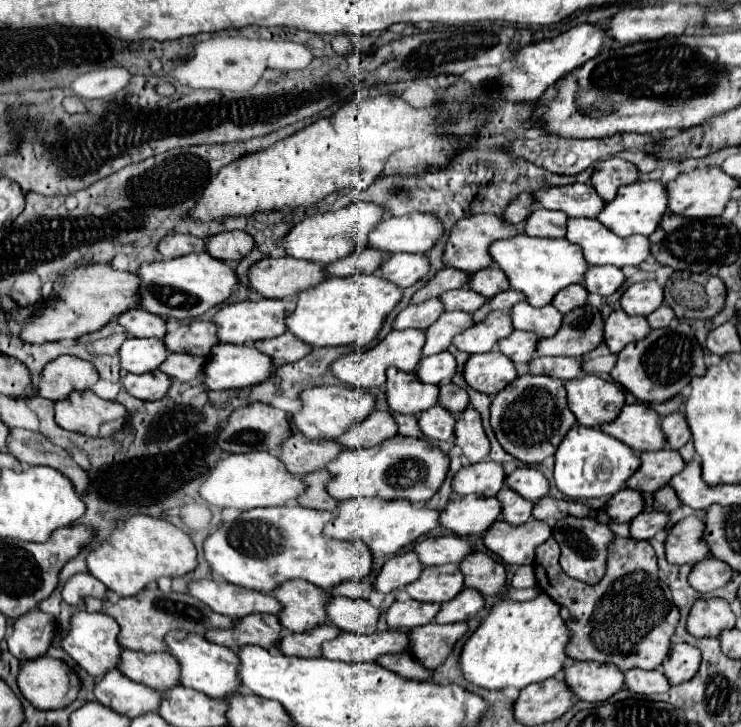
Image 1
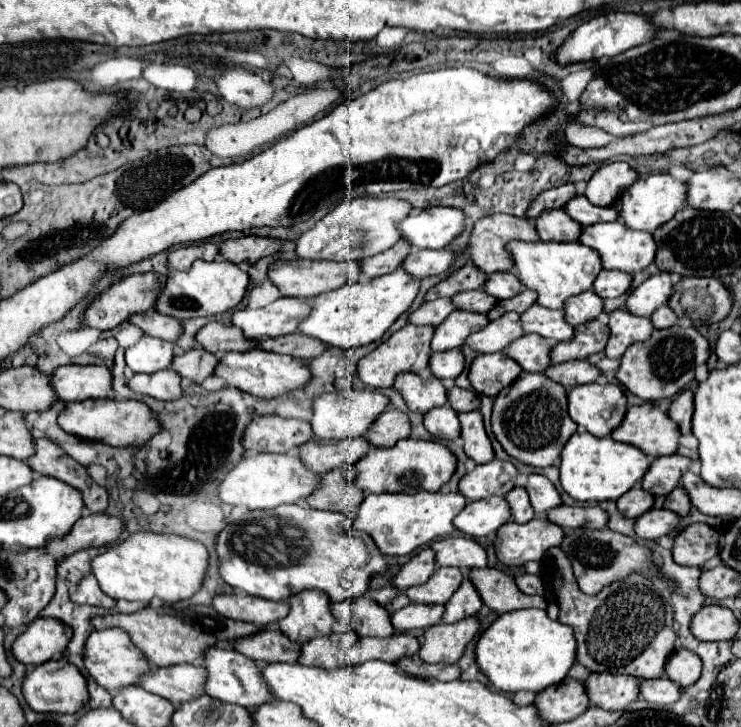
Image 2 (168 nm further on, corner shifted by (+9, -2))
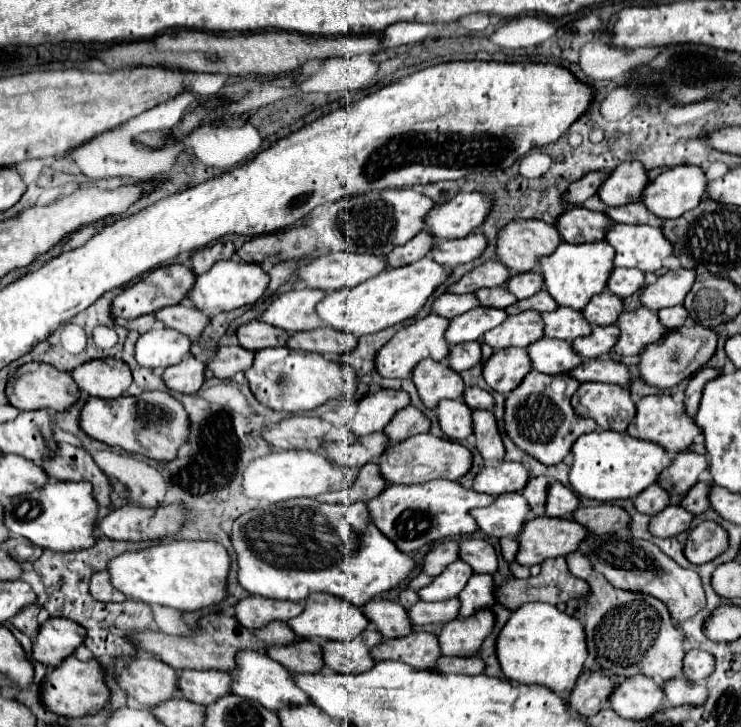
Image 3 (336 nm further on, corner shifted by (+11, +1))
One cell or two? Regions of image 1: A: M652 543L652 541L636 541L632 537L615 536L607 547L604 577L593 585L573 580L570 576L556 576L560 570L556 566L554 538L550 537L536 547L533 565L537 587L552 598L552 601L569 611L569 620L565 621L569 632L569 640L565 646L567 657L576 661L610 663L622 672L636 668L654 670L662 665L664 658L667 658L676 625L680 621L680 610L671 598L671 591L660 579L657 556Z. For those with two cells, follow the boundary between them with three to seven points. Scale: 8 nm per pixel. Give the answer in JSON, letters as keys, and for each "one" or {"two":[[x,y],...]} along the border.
{"A":"one"}

